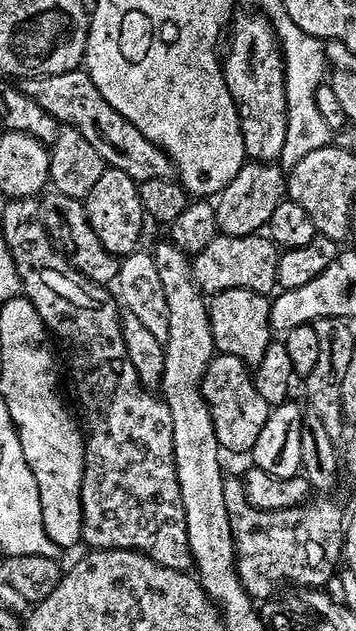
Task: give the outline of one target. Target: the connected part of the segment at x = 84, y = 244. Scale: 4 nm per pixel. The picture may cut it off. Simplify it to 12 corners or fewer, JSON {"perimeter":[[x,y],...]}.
{"perimeter":[[39,199],[47,236],[91,285],[114,284],[119,259],[101,245],[83,200]]}

